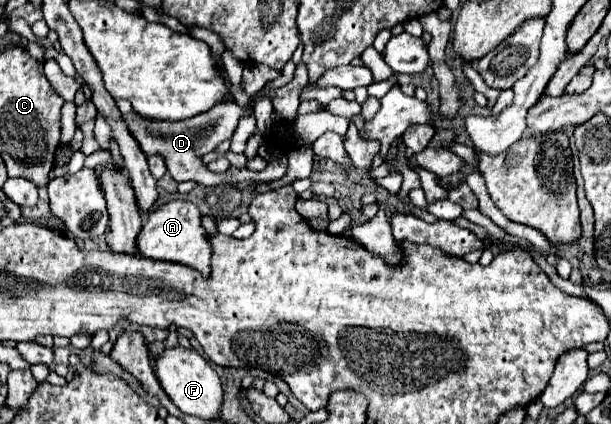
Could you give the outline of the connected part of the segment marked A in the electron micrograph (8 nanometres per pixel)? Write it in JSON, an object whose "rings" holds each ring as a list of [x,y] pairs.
{"rings":[[[170,201],[160,205],[158,209],[150,211],[144,219],[142,231],[136,239],[136,249],[140,255],[150,259],[164,259],[188,265],[200,271],[204,277],[210,273],[210,243],[206,241],[204,227],[200,223],[200,211],[194,203],[188,201]]]}

